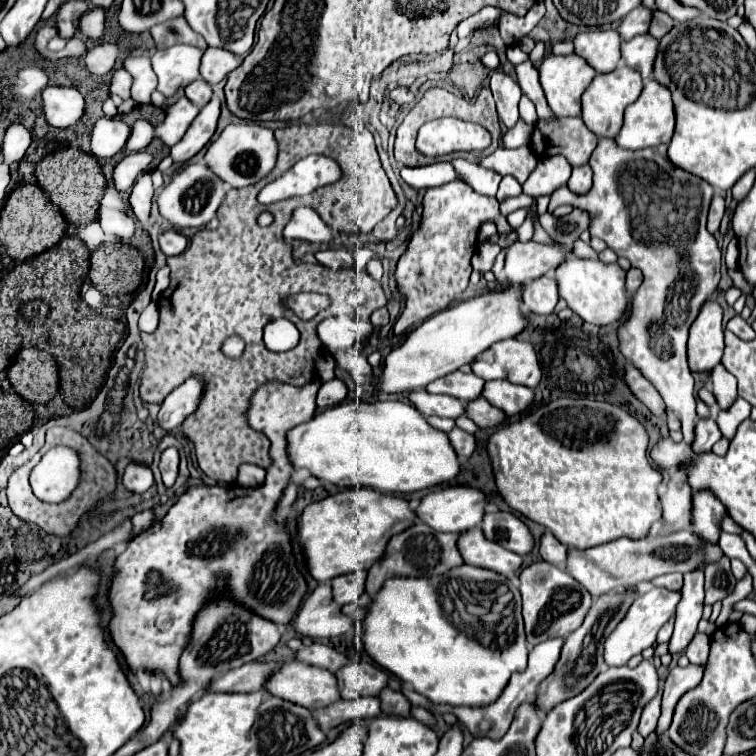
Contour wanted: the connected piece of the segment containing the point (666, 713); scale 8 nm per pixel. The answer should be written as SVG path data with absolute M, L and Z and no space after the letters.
M689 665L685 669L681 669L681 667L671 669L671 673L669 673L669 677L665 681L665 687L663 687L661 717L659 717L659 723L657 723L657 729L655 729L655 731L659 731L659 735L661 735L661 731L669 729L669 723L671 723L671 717L673 717L677 701L689 689L697 687L701 677L703 677L703 667L697 667L697 665Z

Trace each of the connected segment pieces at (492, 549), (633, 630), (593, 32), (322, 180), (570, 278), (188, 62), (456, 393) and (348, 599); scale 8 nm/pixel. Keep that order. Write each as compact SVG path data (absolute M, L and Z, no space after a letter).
M479 527L461 533L459 551L467 565L491 569L505 577L509 577L523 565L521 555L513 555L513 551L505 551L505 547L501 547L493 541L487 541Z
M651 587L649 591L639 595L633 601L633 607L629 607L625 619L605 641L605 663L609 667L619 667L625 665L633 655L639 655L643 649L653 647L661 625L667 623L671 617L675 617L675 607L679 601L681 601L681 591L665 591L665 587Z
M587 27L575 37L575 53L599 71L609 73L621 61L621 35L615 28Z
M307 155L301 161L297 161L285 175L265 185L259 191L257 201L269 205L289 197L309 195L323 185L335 183L339 177L341 177L341 167L337 165L337 161L325 155Z
M569 257L557 267L555 279L559 283L559 295L587 323L613 325L613 323L621 323L629 313L629 297L625 291L625 271L617 263L607 265L599 259Z
M173 45L153 55L153 69L159 77L159 91L165 97L173 97L201 77L201 55L205 49L193 45Z
M455 371L455 373L449 373L433 383L427 385L427 391L429 393L443 393L443 395L451 395L451 397L457 397L461 401L473 401L473 399L479 399L481 397L481 391L485 387L485 379L473 375L473 373L461 373L461 371Z
M355 571L349 575L339 575L331 581L333 585L333 597L339 605L347 605L359 599L359 595L365 593L365 579L367 571Z

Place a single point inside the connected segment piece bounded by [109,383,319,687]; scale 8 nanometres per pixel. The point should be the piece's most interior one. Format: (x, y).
(243, 554)

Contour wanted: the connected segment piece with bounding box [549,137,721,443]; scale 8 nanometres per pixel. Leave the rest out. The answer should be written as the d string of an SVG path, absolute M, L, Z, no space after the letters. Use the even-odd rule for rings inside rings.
M601 137L593 155L591 155L591 169L593 169L593 187L585 195L577 195L569 191L567 185L559 187L551 195L549 211L559 205L573 205L579 209L589 211L591 215L591 237L599 237L613 249L619 257L627 257L633 267L643 271L643 285L639 287L637 295L631 303L631 315L619 329L621 353L633 361L633 365L657 387L665 405L671 411L681 413L681 431L685 443L693 441L693 427L695 427L695 397L693 397L693 375L687 367L687 337L693 319L697 319L705 301L717 291L721 281L721 249L717 239L707 231L707 211L713 199L713 187L689 171L681 171L681 167L673 167L667 157L667 145L647 147L637 151L621 151L613 139Z

